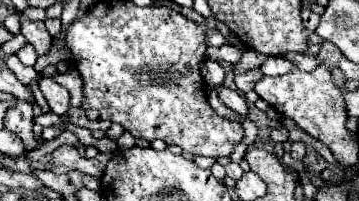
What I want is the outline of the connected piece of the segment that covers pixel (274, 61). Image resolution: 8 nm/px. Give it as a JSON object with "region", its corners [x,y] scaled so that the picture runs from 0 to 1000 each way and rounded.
{"region":[[[752,279],[730,328],[724,348],[747,378],[786,378],[786,368],[802,368],[808,348],[819,338],[819,318],[808,299],[797,299],[791,279]]]}

